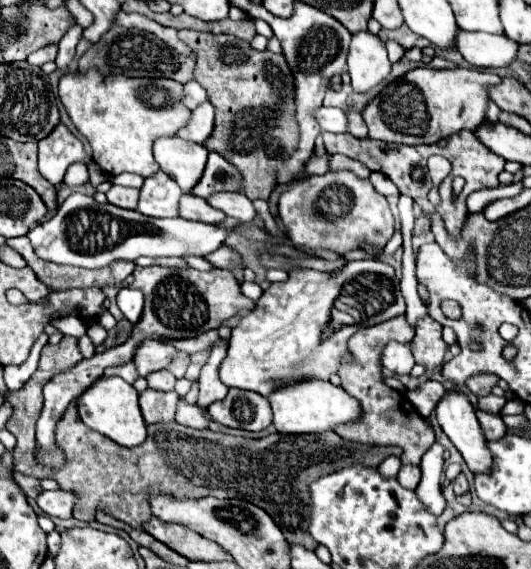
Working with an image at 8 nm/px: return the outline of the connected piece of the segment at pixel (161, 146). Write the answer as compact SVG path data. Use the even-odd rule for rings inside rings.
M179 136L159 138L153 144L153 156L161 170L169 174L185 194L195 188L195 182L203 176L207 164L207 148L187 142Z

